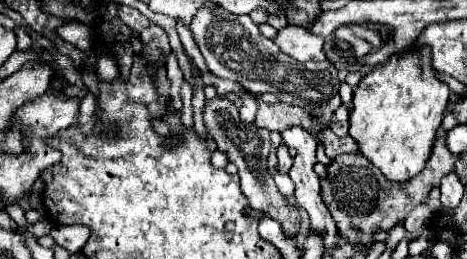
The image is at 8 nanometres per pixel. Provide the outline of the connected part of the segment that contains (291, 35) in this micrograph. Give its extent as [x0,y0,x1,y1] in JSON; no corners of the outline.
[272,25,326,61]

